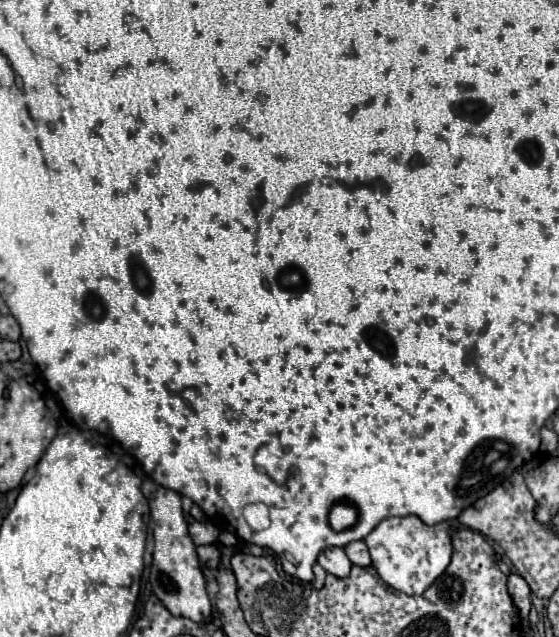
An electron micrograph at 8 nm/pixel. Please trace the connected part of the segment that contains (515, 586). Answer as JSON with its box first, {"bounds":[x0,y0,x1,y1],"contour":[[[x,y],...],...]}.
{"bounds":[508,574,530,618],"contour":[[[510,574],[508,576],[508,592],[510,592],[516,608],[520,610],[522,618],[526,618],[530,612],[530,588],[528,588],[526,580],[516,574]]]}

